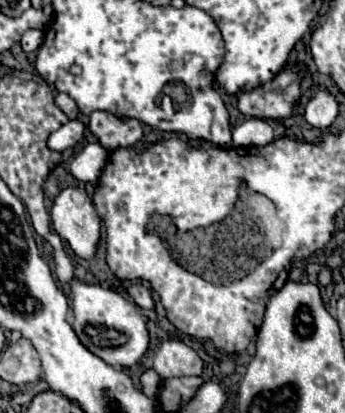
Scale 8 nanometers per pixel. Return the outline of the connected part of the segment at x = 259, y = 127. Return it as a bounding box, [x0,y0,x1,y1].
[232,119,272,147]

